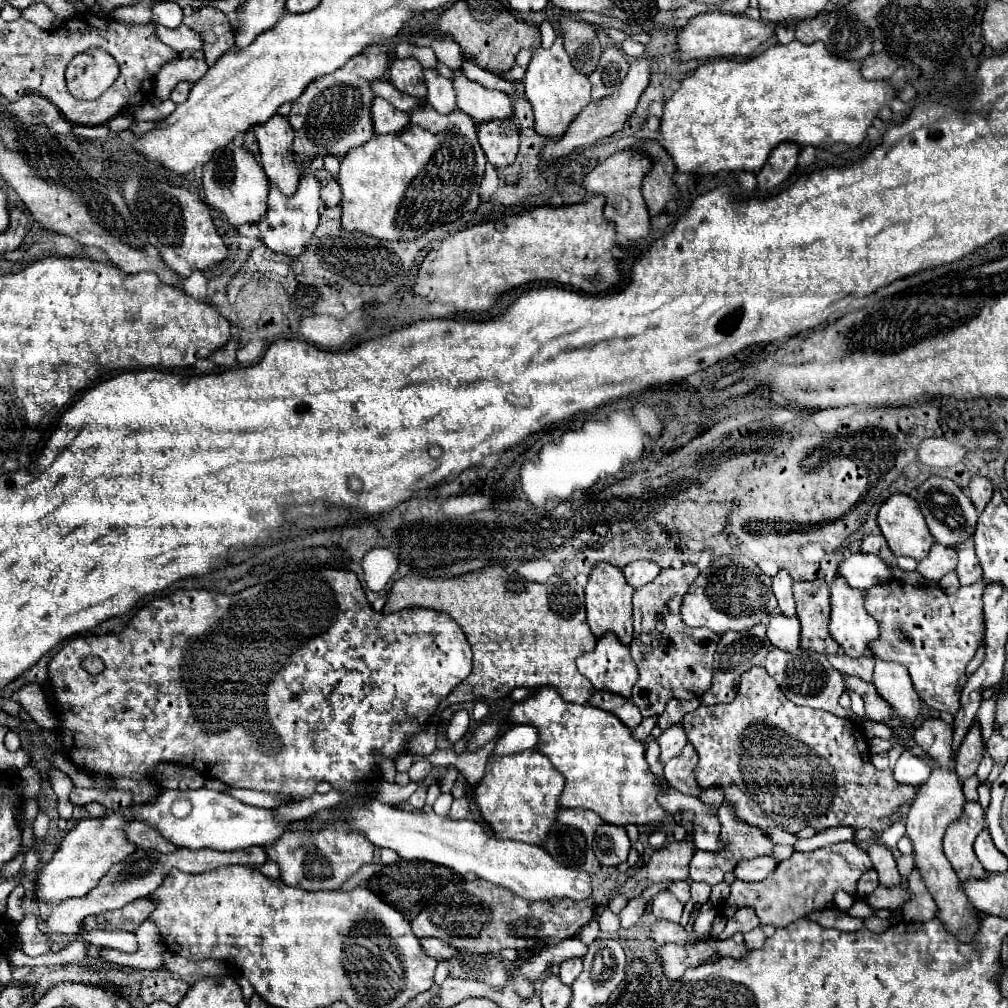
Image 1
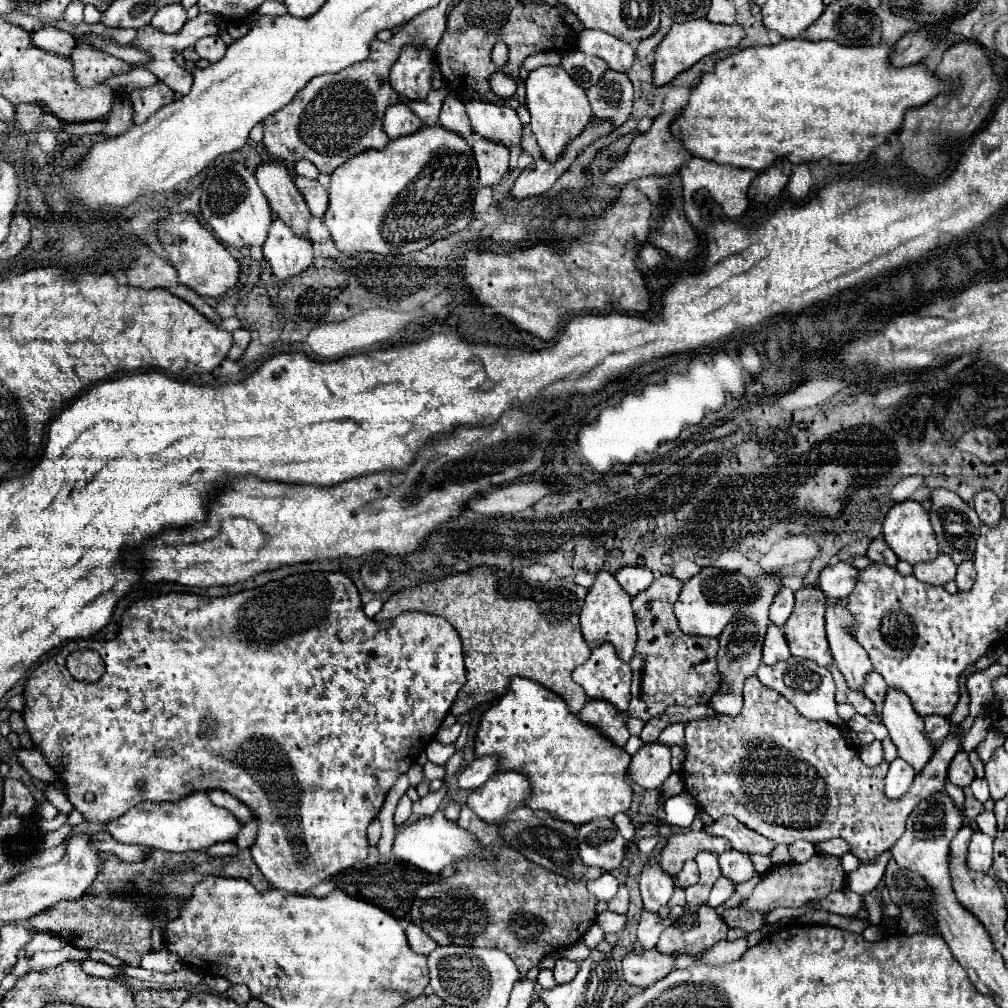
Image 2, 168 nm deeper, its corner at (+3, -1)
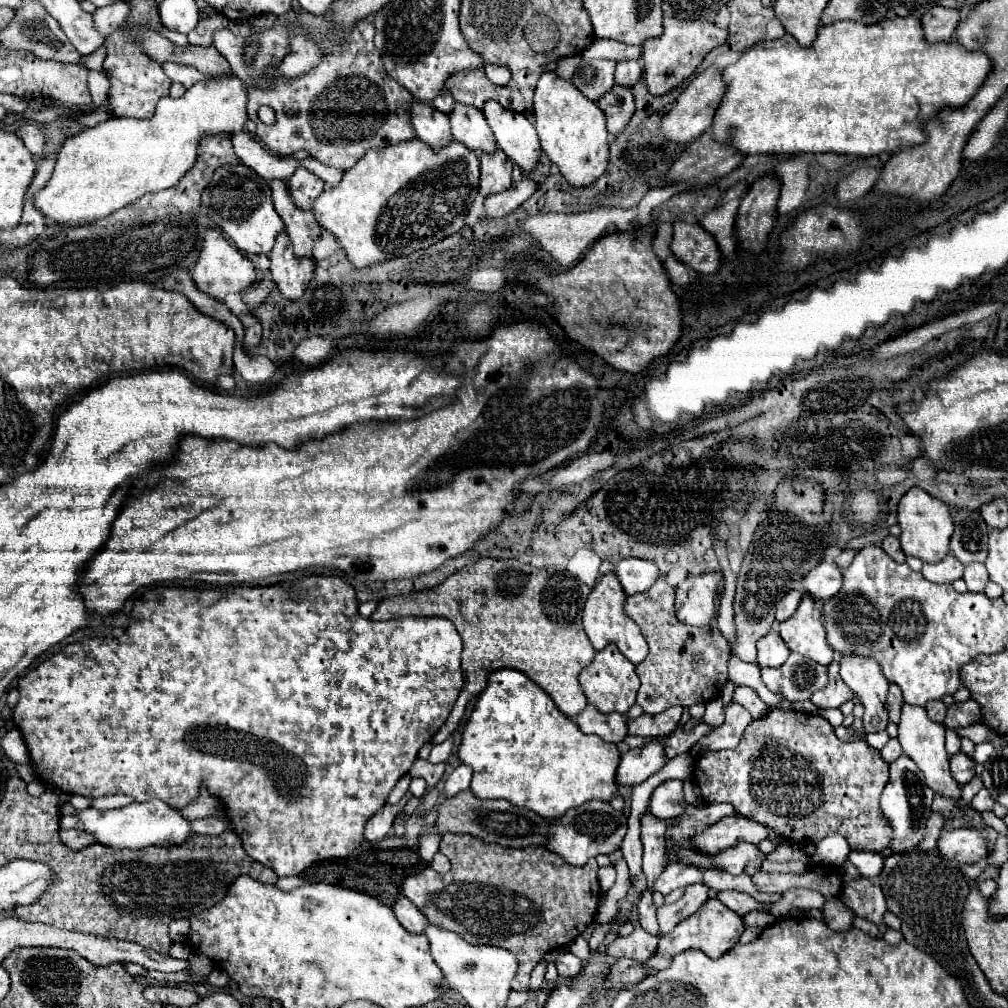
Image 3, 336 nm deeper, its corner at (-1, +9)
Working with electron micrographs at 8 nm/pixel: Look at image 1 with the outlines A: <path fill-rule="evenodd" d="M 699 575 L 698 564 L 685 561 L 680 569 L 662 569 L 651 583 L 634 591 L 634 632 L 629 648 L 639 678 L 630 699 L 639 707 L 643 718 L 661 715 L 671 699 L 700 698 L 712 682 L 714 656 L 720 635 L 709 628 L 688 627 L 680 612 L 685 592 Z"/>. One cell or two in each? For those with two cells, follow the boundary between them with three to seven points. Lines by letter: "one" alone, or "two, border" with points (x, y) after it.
A: one

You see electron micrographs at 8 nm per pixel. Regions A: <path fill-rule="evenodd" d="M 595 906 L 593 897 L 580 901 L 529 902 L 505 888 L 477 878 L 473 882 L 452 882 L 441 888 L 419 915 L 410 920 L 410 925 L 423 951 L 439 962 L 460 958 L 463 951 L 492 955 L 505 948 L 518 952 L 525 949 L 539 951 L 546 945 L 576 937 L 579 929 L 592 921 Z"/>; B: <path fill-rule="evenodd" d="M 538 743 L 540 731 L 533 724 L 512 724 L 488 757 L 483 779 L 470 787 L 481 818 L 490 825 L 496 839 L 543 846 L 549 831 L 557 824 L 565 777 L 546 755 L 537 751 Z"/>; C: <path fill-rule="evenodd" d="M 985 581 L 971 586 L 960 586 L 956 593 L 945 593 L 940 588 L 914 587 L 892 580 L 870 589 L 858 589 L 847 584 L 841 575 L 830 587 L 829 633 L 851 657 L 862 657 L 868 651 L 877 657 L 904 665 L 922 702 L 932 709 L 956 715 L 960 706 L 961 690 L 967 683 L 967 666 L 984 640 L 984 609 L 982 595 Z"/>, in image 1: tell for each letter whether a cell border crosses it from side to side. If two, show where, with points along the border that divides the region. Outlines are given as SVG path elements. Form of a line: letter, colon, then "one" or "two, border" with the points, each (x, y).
A: two, border (420, 940), (426, 937), (437, 938), (442, 942), (455, 946), (461, 952)
B: two, border (535, 748), (524, 748), (504, 755), (493, 754)
C: two, border (866, 590), (864, 608), (875, 620), (879, 628), (878, 637), (867, 646), (869, 650)

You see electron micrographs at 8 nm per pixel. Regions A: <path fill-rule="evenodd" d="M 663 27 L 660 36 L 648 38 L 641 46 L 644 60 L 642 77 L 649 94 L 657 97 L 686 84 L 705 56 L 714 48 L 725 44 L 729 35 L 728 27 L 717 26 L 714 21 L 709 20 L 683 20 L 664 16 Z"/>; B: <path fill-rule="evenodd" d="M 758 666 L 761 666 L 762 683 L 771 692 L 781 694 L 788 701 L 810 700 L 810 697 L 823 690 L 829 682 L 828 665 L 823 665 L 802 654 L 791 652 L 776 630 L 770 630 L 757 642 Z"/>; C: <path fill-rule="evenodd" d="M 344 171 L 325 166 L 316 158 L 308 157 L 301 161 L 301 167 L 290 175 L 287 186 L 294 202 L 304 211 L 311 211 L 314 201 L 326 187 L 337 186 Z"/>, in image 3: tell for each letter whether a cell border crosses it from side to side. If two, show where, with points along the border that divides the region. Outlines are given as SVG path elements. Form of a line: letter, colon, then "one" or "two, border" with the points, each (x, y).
A: one
B: two, border (791, 652), (780, 665), (761, 668)
C: two, border (301, 167), (306, 167), (315, 173), (326, 186)

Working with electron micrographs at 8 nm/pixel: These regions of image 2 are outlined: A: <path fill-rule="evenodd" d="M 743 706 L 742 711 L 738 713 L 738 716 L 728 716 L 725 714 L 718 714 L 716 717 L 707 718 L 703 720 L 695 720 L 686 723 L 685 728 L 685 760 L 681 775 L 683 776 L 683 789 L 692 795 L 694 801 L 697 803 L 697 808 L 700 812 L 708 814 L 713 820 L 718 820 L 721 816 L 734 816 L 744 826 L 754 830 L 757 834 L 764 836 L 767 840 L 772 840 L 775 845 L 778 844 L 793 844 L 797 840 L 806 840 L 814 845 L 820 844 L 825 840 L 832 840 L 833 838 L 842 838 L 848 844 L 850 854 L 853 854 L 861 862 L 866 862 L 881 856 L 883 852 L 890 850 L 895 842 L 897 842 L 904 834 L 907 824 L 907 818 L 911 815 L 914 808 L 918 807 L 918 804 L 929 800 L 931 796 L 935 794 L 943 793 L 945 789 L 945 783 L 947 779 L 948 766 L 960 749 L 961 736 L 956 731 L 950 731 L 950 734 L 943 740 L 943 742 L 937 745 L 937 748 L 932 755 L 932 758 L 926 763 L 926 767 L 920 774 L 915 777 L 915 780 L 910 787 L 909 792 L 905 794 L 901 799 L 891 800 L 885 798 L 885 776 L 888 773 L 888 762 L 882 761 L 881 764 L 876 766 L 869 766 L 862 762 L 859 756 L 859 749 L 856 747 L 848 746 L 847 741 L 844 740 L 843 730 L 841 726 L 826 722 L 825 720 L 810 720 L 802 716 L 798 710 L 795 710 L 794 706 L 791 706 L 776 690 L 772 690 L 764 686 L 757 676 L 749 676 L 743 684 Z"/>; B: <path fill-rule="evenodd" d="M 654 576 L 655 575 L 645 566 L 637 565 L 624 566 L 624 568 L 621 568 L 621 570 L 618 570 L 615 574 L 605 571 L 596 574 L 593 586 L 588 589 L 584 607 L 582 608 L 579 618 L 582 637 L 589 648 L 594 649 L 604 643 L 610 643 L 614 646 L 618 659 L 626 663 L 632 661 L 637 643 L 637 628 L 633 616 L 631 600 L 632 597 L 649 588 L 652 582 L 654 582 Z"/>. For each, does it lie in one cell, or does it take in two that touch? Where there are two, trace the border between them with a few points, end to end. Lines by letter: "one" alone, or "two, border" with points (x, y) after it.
A: one
B: two, border (615, 574), (615, 579), (619, 585), (631, 597)

